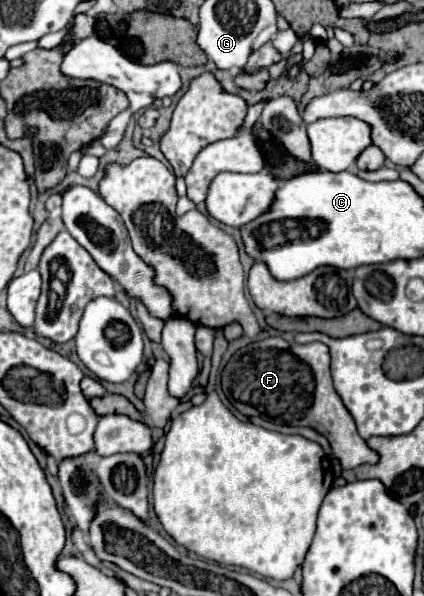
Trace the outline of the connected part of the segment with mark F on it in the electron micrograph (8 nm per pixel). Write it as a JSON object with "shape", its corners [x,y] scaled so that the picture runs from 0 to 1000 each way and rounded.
{"shape":[[[623,567],[566,584],[524,621],[524,654],[575,698],[613,698],[646,711],[731,715],[764,728],[807,785],[887,779],[892,762],[849,735],[835,701],[811,685],[778,634],[778,594],[759,574],[698,577],[670,567]]]}

